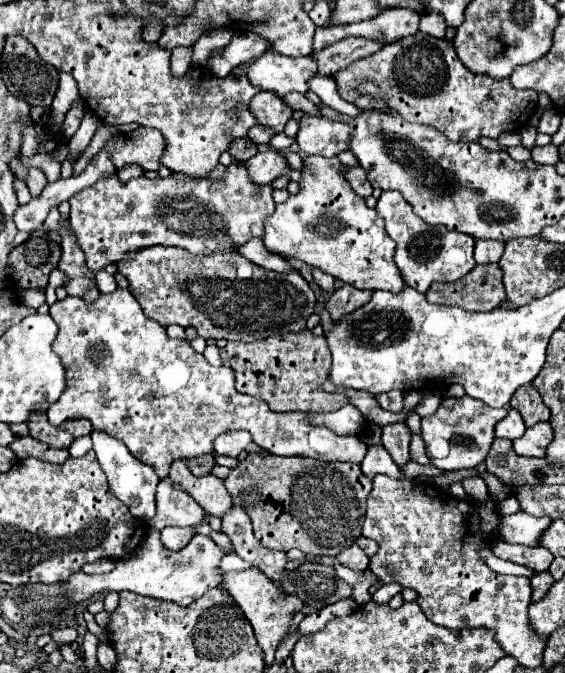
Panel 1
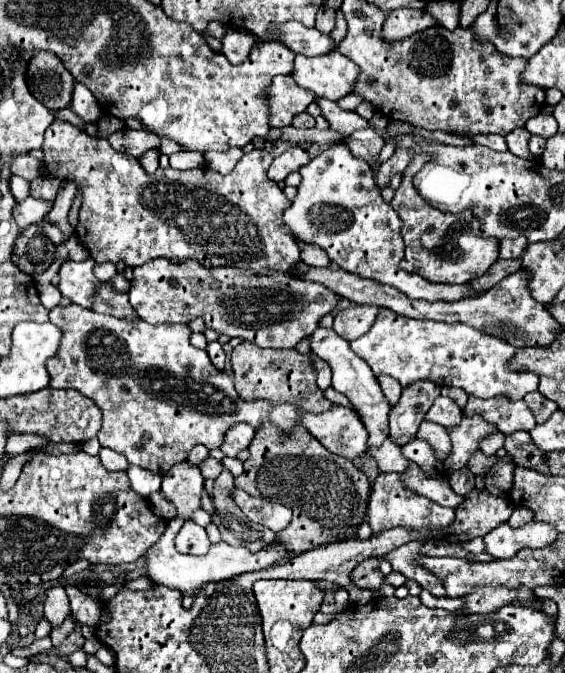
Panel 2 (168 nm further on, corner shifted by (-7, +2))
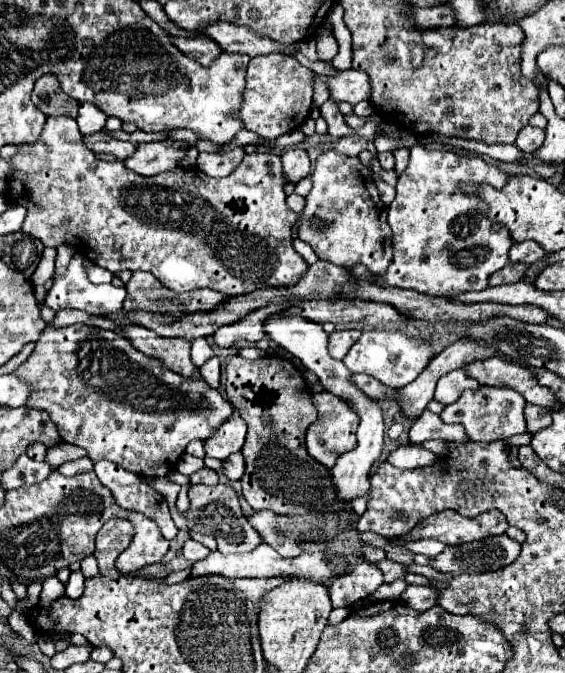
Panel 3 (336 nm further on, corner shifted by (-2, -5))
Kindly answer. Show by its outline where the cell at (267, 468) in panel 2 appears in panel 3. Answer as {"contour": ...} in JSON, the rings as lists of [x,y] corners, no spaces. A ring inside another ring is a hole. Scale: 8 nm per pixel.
{"contour":[[[232,356],[232,360],[230,360],[228,366],[226,366],[226,396],[228,396],[230,404],[240,412],[242,420],[248,424],[248,436],[246,436],[246,442],[244,442],[244,446],[242,446],[242,454],[244,454],[244,460],[246,460],[246,472],[244,472],[244,476],[240,478],[242,496],[246,498],[246,502],[248,502],[254,510],[264,510],[264,508],[266,508],[266,510],[272,510],[272,512],[276,512],[276,514],[280,514],[280,516],[290,518],[290,520],[296,522],[298,526],[306,528],[306,532],[300,534],[298,542],[320,542],[320,532],[324,534],[326,540],[332,540],[332,538],[336,538],[340,532],[344,532],[344,530],[350,526],[350,512],[344,508],[346,502],[340,500],[340,496],[338,496],[338,492],[336,492],[336,488],[334,488],[334,484],[332,484],[332,472],[330,472],[330,468],[318,464],[318,462],[306,452],[304,436],[306,436],[308,426],[316,420],[318,410],[316,410],[314,404],[312,404],[312,390],[310,390],[310,386],[306,384],[306,380],[302,378],[300,370],[298,370],[296,366],[292,366],[286,358],[280,358],[280,356],[262,356],[262,358],[258,358],[258,360],[246,360],[246,358],[242,358],[242,356]]]}

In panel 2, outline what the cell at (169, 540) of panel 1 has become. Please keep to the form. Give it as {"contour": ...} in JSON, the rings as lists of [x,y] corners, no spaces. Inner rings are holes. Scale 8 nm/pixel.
{"contour":[[[185,521],[183,529],[175,537],[175,549],[179,553],[189,553],[189,555],[203,555],[211,547],[209,537],[203,527],[199,527],[193,521]]]}

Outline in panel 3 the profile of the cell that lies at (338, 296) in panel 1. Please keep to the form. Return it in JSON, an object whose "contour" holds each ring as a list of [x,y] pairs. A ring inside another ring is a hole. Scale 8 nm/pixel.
{"contour":[[[336,330],[330,334],[330,342],[328,342],[328,350],[330,350],[330,356],[342,360],[348,350],[352,348],[352,344],[360,338],[360,330]]]}

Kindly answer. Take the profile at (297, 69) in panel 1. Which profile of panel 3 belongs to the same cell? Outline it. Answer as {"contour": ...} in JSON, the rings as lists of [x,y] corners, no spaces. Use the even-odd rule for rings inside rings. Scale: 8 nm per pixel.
{"contour":[[[334,70],[334,74],[326,76],[326,86],[334,104],[348,102],[354,106],[370,94],[368,74],[360,70]]]}

